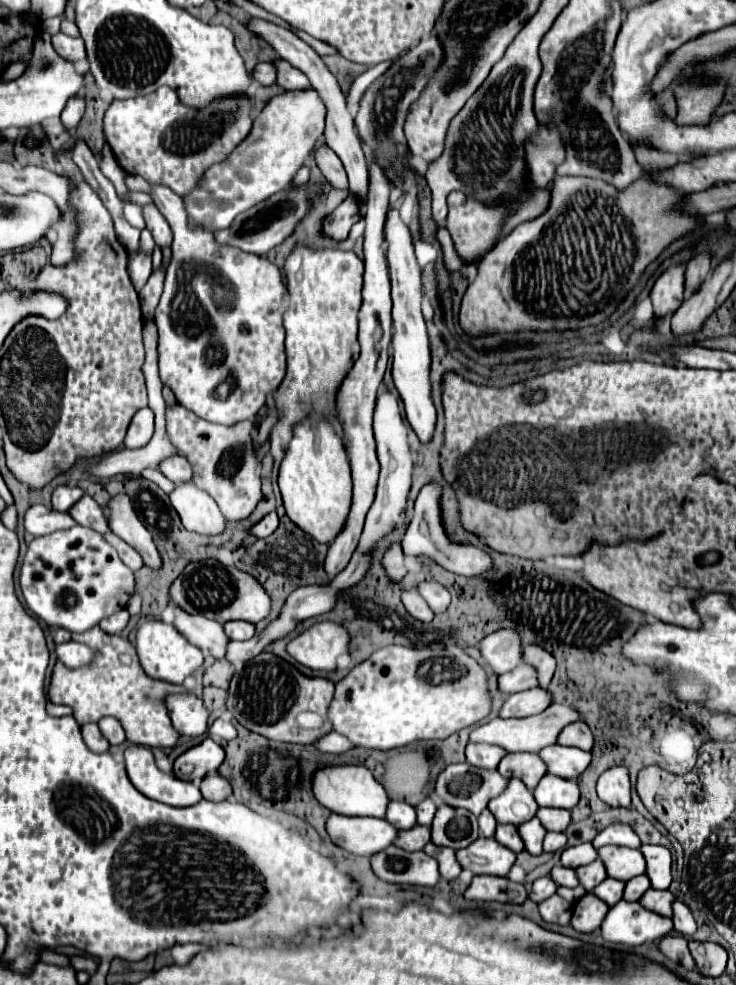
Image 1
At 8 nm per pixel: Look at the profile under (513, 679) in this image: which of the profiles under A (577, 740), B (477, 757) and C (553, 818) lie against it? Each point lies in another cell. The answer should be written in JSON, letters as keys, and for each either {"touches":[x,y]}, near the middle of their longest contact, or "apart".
{"A":"apart","B":"apart","C":"apart"}

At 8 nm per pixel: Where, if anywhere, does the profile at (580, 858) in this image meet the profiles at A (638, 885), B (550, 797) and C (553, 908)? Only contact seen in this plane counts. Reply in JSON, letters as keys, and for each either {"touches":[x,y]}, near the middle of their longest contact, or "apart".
{"A":"apart","B":"apart","C":"apart"}

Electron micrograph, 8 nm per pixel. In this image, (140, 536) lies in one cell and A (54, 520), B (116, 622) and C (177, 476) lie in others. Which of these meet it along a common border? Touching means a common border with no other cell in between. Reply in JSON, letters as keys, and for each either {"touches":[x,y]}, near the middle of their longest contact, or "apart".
{"A":"apart","B":"apart","C":"apart"}

